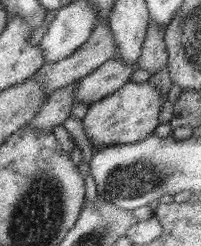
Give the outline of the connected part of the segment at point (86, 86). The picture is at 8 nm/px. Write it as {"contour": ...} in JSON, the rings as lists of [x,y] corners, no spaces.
{"contour":[[[115,58],[104,61],[78,80],[74,90],[74,102],[91,104],[108,97],[128,82],[130,74],[138,69],[137,61],[134,64],[124,64]]]}

